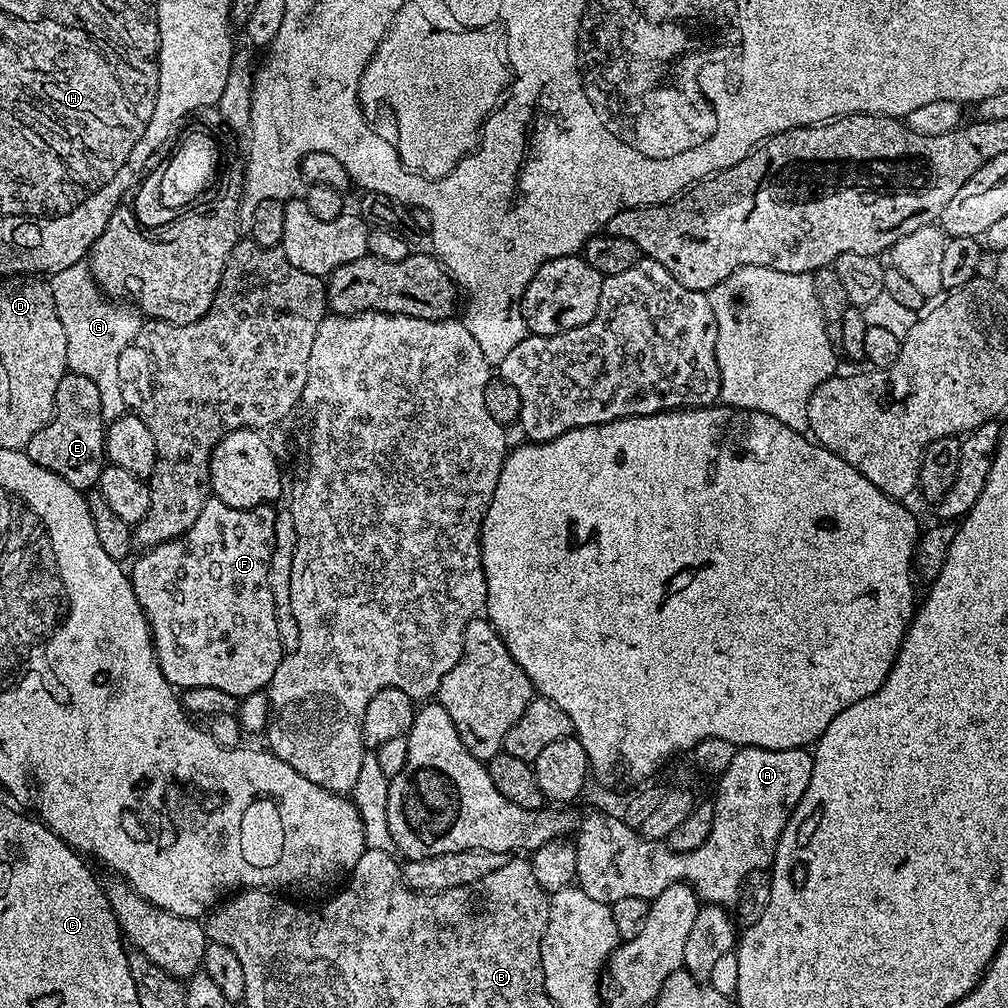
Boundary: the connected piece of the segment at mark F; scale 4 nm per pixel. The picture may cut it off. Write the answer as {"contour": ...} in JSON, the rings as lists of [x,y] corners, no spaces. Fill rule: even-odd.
{"contour":[[[210,498],[206,506],[202,506],[202,514],[198,514],[198,522],[186,530],[178,538],[170,542],[160,544],[156,548],[149,548],[143,554],[135,557],[136,565],[130,568],[132,589],[142,606],[145,618],[148,619],[148,627],[152,629],[152,645],[156,651],[156,661],[162,670],[162,674],[177,690],[185,688],[197,688],[198,686],[214,686],[214,690],[226,690],[226,694],[243,698],[251,694],[267,689],[274,678],[274,670],[278,670],[282,649],[280,635],[278,634],[278,622],[276,621],[276,607],[274,606],[274,594],[270,590],[270,558],[272,557],[272,543],[274,542],[274,522],[277,509],[272,506],[259,508],[235,508],[226,506],[226,502]]]}

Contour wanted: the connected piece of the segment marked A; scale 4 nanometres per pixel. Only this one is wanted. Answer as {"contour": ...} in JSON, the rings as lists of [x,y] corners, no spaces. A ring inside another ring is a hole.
{"contour":[[[740,748],[736,751],[734,762],[730,762],[730,766],[726,766],[726,770],[718,776],[720,785],[716,788],[716,801],[712,804],[712,829],[701,842],[700,848],[693,852],[671,852],[667,843],[646,839],[624,819],[610,817],[602,811],[589,810],[584,821],[577,826],[574,837],[578,887],[590,894],[594,902],[610,906],[618,902],[618,898],[642,898],[651,902],[658,894],[662,894],[662,890],[666,890],[666,886],[683,882],[691,884],[701,901],[731,906],[739,898],[748,876],[754,875],[759,868],[771,869],[782,830],[798,806],[802,794],[806,794],[812,773],[812,758],[813,753],[808,748]]]}

